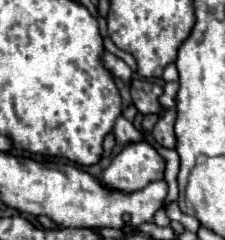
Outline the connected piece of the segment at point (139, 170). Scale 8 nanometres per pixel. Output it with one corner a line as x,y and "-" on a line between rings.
147,142
127,144
103,172
101,182
109,190
117,192
137,192
147,184
161,180
165,170
165,160

